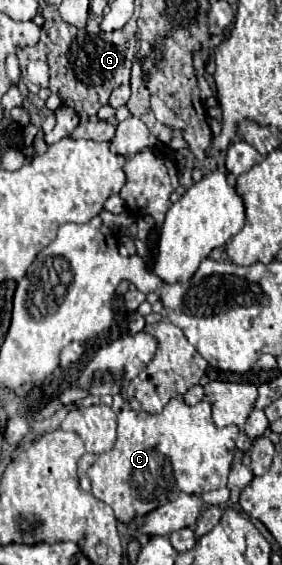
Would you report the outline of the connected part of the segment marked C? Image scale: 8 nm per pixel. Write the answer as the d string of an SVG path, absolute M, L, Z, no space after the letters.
M175 396L165 404L161 414L135 412L131 410L131 406L125 404L117 414L117 442L113 450L97 456L95 464L87 470L87 476L91 480L91 492L95 498L99 498L101 502L109 504L115 510L115 518L119 522L129 524L135 518L141 518L151 510L163 506L165 502L177 498L179 492L203 494L209 490L219 490L227 486L231 462L237 452L235 448L237 434L239 434L237 426L217 428L213 424L211 406L207 402L187 406L181 396Z

